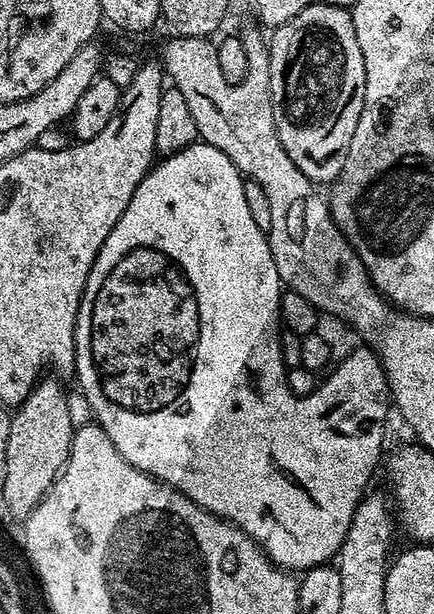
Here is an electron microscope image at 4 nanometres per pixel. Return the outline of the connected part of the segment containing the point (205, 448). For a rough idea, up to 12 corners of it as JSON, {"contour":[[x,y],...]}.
{"contour":[[159,159],[74,372],[123,458],[279,568],[330,564],[392,397],[286,381],[242,173]]}

